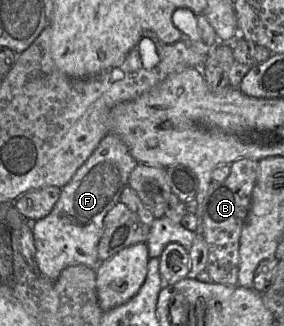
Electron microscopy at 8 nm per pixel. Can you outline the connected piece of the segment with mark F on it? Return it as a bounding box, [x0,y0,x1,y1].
[32,133,137,281]

